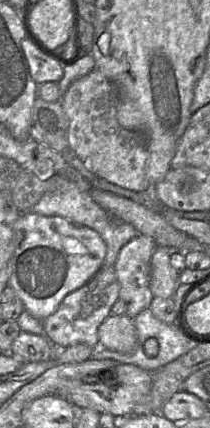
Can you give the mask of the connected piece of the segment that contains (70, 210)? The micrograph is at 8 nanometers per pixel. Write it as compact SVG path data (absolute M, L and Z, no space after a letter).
M76 185L62 186L46 192L33 206L32 211L44 216L59 216L95 230L100 234L107 247L104 266L114 266L121 248L139 234L133 225L113 217L91 198L88 191L79 190Z

